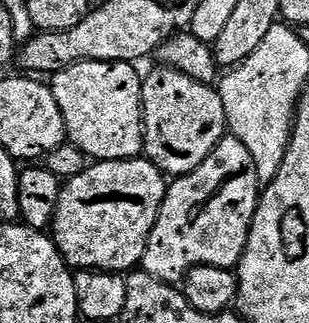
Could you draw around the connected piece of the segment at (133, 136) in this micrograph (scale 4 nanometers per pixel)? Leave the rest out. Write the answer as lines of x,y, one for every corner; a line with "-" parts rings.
126,60
77,62
65,70
54,73
49,83
57,106
65,118
67,140
76,144
92,161
133,160
144,155
143,151
143,76
134,63

